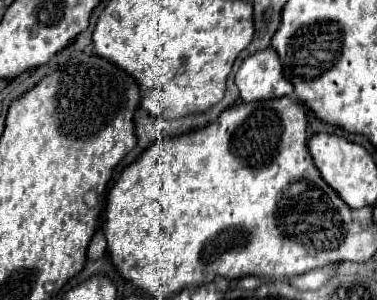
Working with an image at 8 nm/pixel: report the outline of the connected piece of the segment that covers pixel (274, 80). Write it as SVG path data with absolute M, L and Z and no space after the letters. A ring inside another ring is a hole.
M272 47L244 59L236 73L236 85L242 101L264 101L294 93L294 87L282 77L282 65Z

